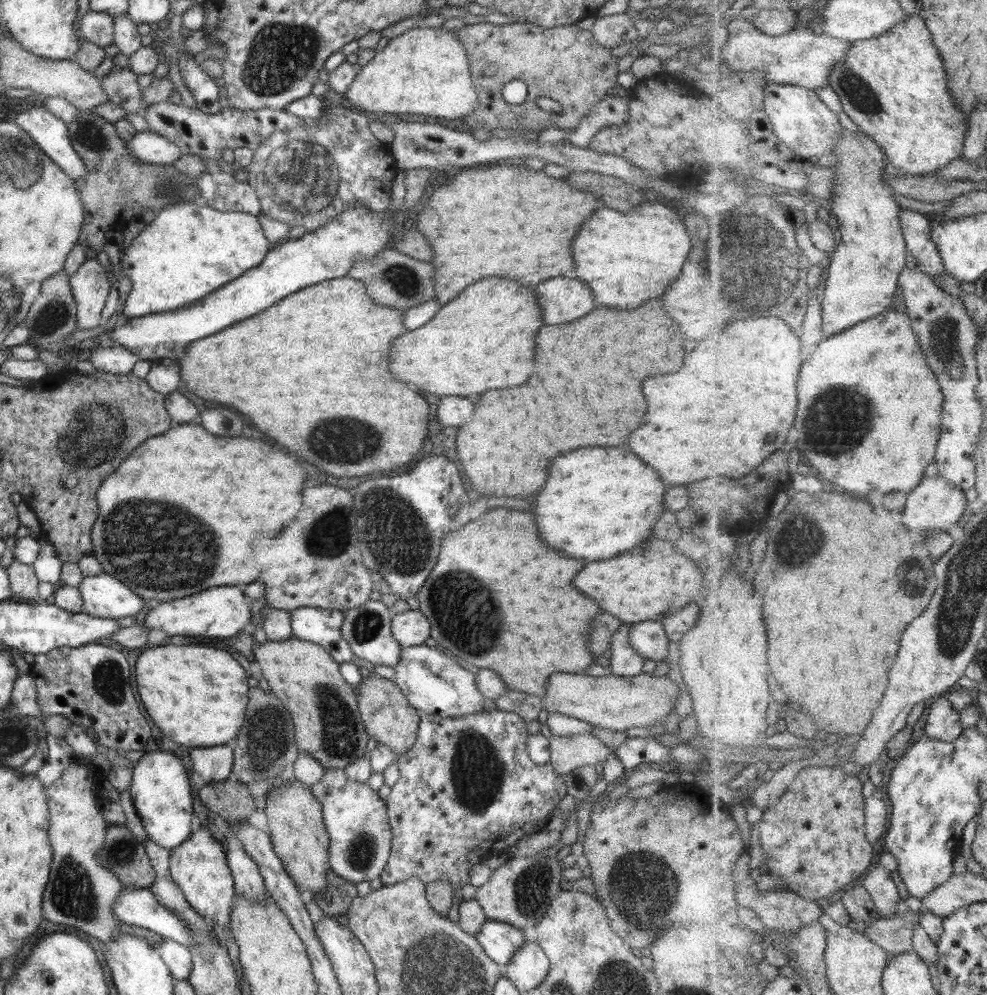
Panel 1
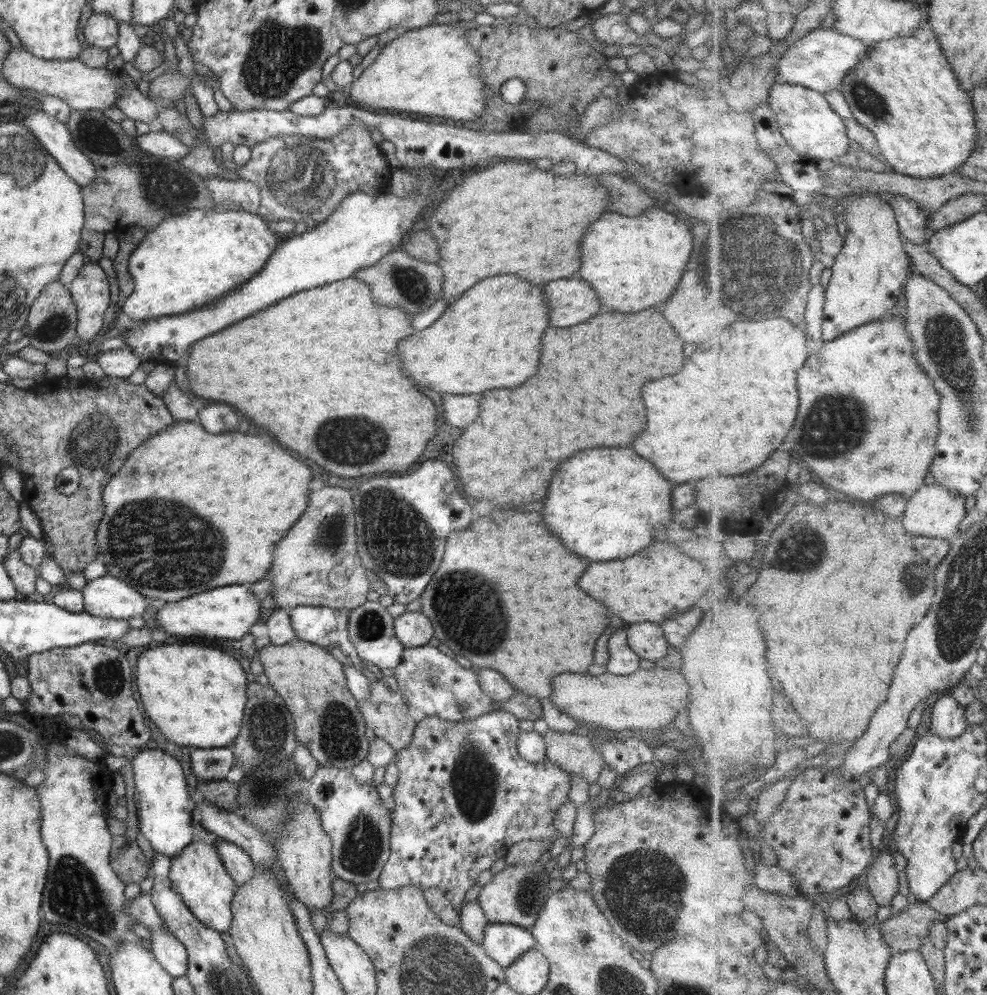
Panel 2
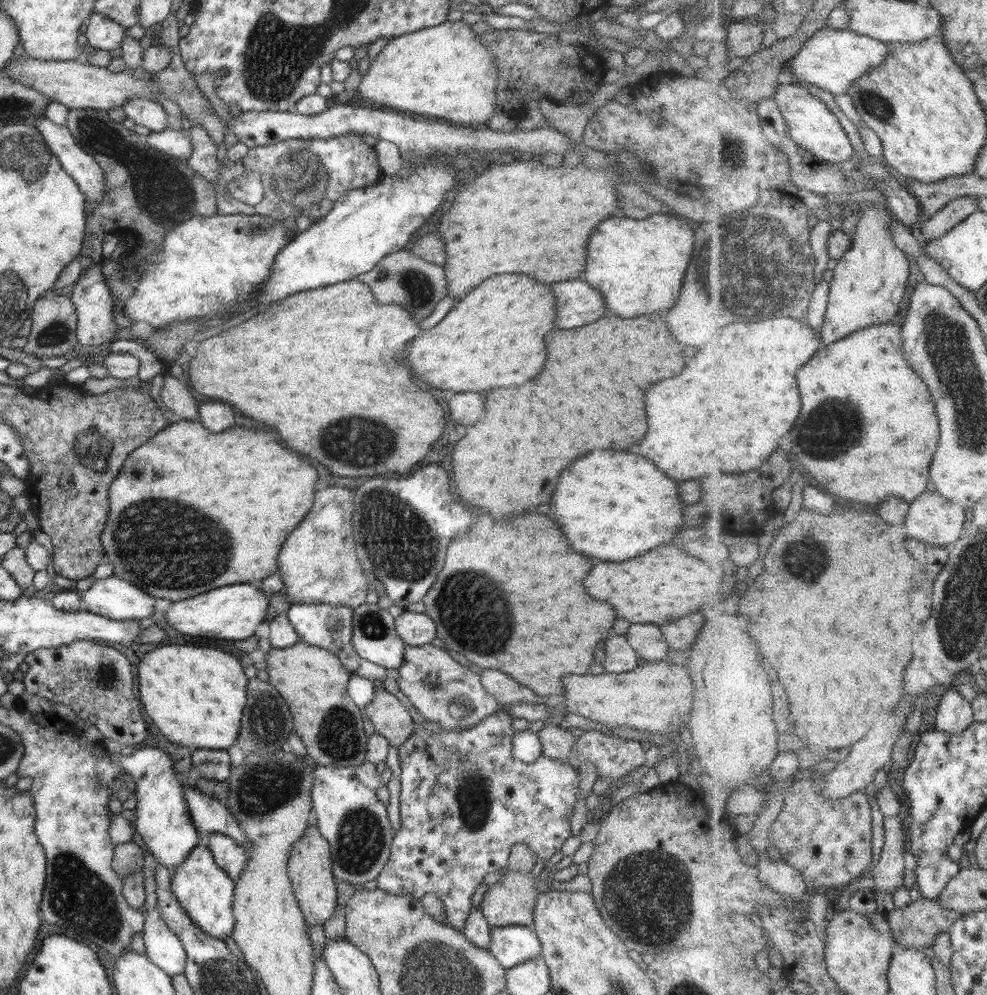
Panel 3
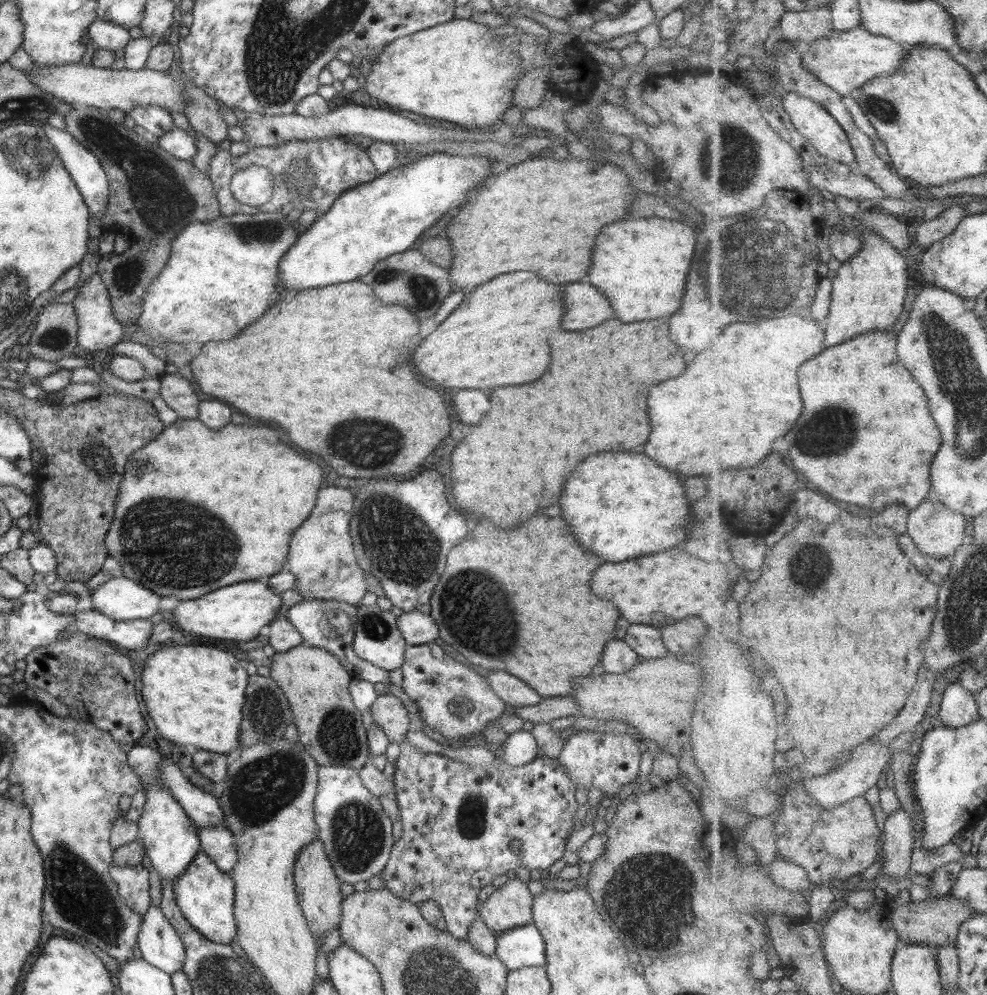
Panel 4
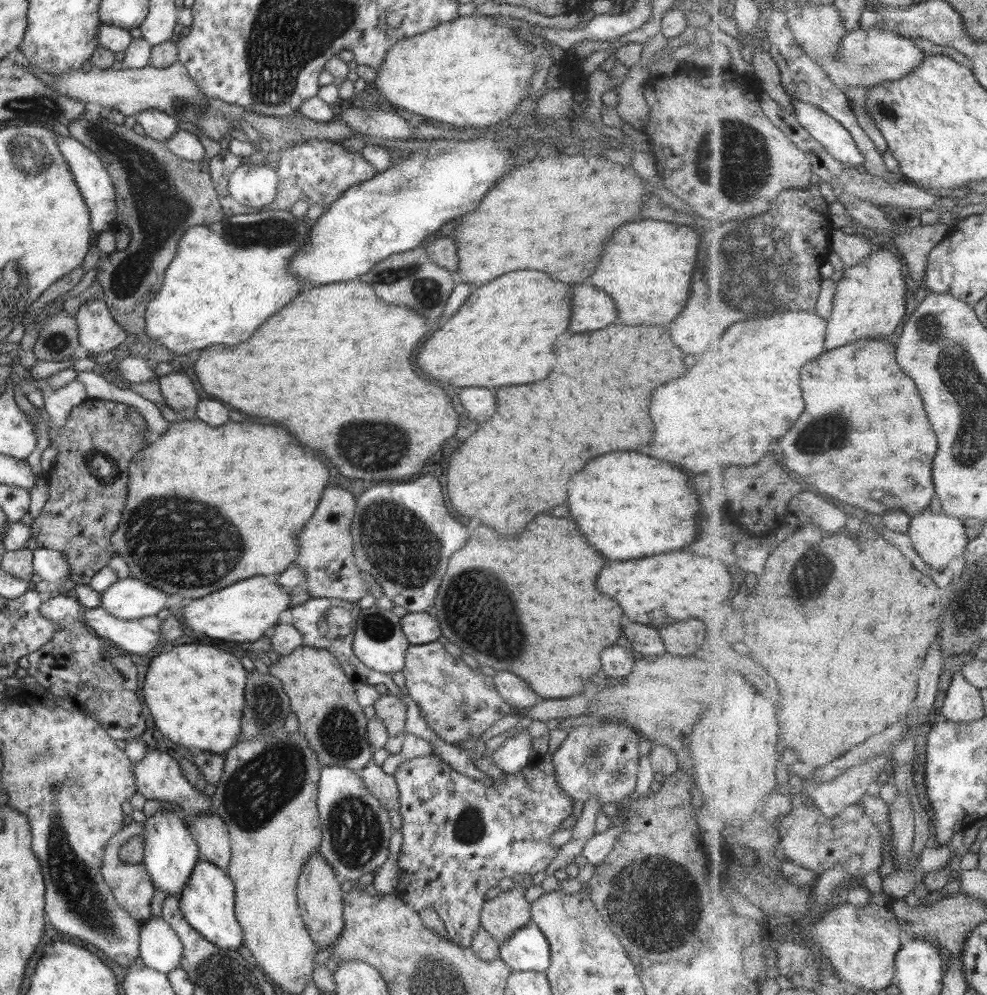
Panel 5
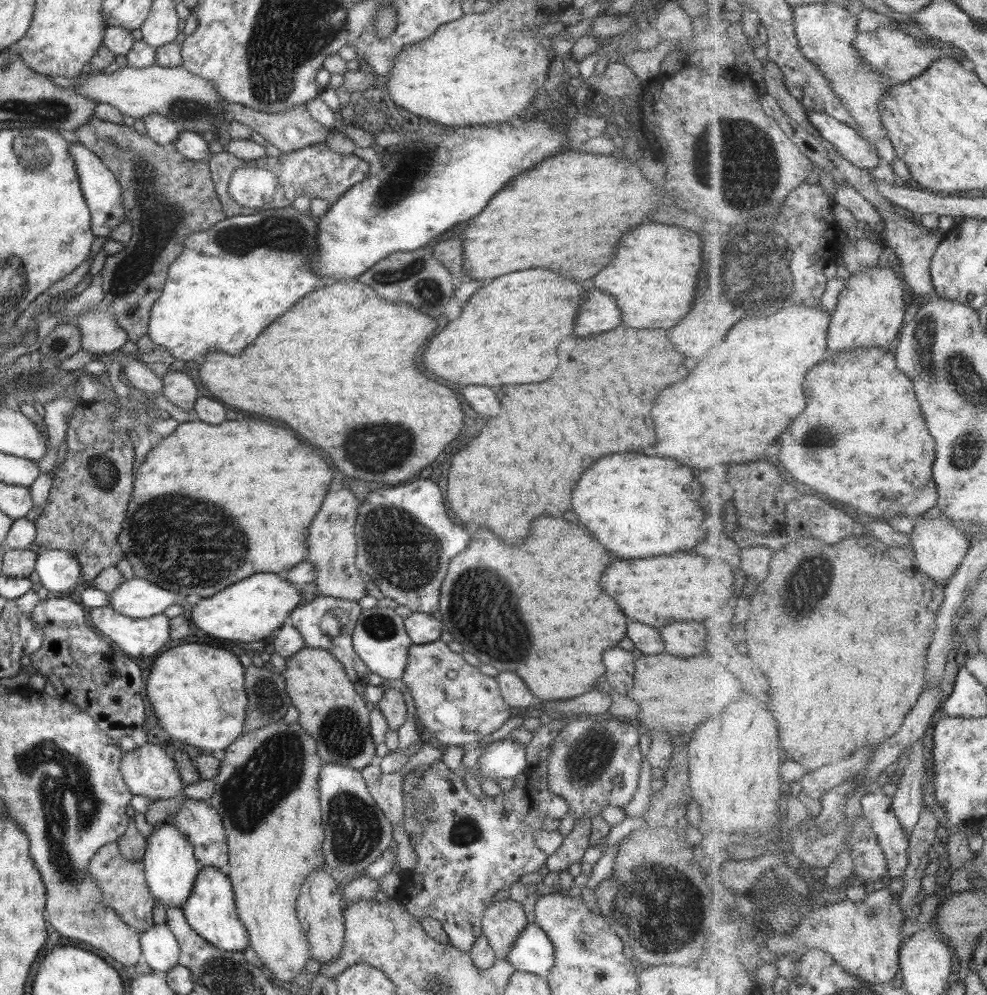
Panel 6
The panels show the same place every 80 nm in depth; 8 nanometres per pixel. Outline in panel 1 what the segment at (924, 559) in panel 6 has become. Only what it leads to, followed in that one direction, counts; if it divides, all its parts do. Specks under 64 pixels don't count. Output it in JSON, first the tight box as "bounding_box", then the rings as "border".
{"bounding_box":[903,475,967,530],"border":[[[937,475],[935,478],[924,476],[924,479],[908,494],[906,507],[904,508],[905,518],[903,521],[911,530],[942,530],[953,528],[963,518],[967,508],[967,498],[962,488],[955,483],[949,482],[944,476]]]}

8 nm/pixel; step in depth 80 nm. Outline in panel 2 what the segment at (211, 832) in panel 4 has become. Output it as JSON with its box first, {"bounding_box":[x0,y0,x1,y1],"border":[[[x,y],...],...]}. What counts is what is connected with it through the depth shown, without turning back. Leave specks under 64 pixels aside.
{"bounding_box":[213,838,254,885],"border":[[[219,838],[213,844],[219,862],[226,868],[235,885],[245,884],[254,875],[254,864],[236,845]]]}

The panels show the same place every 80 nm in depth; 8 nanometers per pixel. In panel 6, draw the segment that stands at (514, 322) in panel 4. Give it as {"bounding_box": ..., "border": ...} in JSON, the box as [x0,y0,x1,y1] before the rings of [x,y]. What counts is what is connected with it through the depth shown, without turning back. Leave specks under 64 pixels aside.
{"bounding_box":[423,270,585,386],"border":[[[523,270],[495,278],[487,286],[481,286],[469,298],[459,318],[451,320],[443,332],[439,332],[423,354],[423,366],[439,378],[465,386],[497,386],[497,384],[533,384],[545,380],[557,364],[555,346],[559,338],[571,334],[577,304],[583,298],[585,288],[557,276],[547,270]]]}

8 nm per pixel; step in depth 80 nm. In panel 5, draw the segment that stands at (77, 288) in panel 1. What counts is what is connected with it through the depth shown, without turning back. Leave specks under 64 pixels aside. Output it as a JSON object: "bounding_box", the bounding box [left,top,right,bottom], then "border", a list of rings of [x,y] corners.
{"bounding_box":[73,294,127,358],"border":[[[103,294],[97,296],[97,298],[85,300],[84,304],[77,307],[77,312],[73,317],[76,320],[80,352],[89,352],[94,357],[106,358],[111,353],[115,354],[117,347],[124,343],[127,333],[111,316],[108,306],[103,303]]]}

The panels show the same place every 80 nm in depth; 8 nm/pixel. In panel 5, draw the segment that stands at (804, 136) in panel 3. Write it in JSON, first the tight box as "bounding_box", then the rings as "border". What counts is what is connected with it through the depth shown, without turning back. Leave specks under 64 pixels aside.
{"bounding_box":[794,99,865,168],"border":[[[794,99],[794,114],[802,127],[823,144],[831,156],[846,165],[862,168],[865,157],[852,132],[828,112],[809,101]]]}

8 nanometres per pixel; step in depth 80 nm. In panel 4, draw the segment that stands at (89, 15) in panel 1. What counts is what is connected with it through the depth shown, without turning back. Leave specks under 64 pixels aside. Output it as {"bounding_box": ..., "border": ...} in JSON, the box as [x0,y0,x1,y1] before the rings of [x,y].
{"bounding_box":[86,17,130,51],"border":[[[97,17],[89,23],[86,29],[86,36],[90,40],[89,42],[95,48],[101,50],[114,51],[119,48],[123,49],[130,40],[128,30]]]}

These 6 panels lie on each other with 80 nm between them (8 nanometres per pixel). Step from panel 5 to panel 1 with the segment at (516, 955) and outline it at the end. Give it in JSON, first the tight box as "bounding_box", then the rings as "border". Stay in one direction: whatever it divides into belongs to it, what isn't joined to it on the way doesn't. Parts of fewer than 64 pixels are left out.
{"bounding_box":[474,919,524,968],"border":[[[485,919],[474,936],[483,952],[500,968],[503,968],[513,953],[524,943],[522,930],[510,924]]]}

